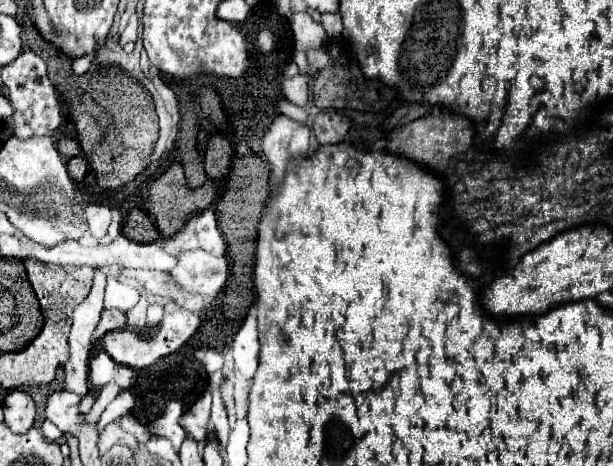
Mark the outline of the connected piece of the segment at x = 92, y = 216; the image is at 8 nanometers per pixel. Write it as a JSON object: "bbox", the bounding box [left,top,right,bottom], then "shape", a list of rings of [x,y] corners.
{"bbox":[84,205,110,239],"shape":[[[90,205],[84,211],[86,223],[88,223],[88,231],[96,237],[102,239],[108,233],[108,225],[110,225],[110,209],[106,205]]]}

